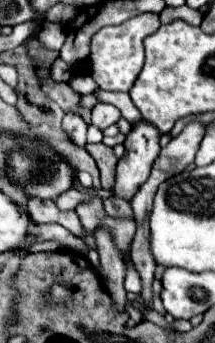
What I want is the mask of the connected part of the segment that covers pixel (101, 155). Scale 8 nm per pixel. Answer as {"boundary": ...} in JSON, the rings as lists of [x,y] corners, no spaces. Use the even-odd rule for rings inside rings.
{"boundary":[[[87,144],[87,150],[95,158],[99,170],[101,170],[101,188],[111,190],[115,184],[115,166],[117,166],[113,148],[109,148],[105,144]]]}

